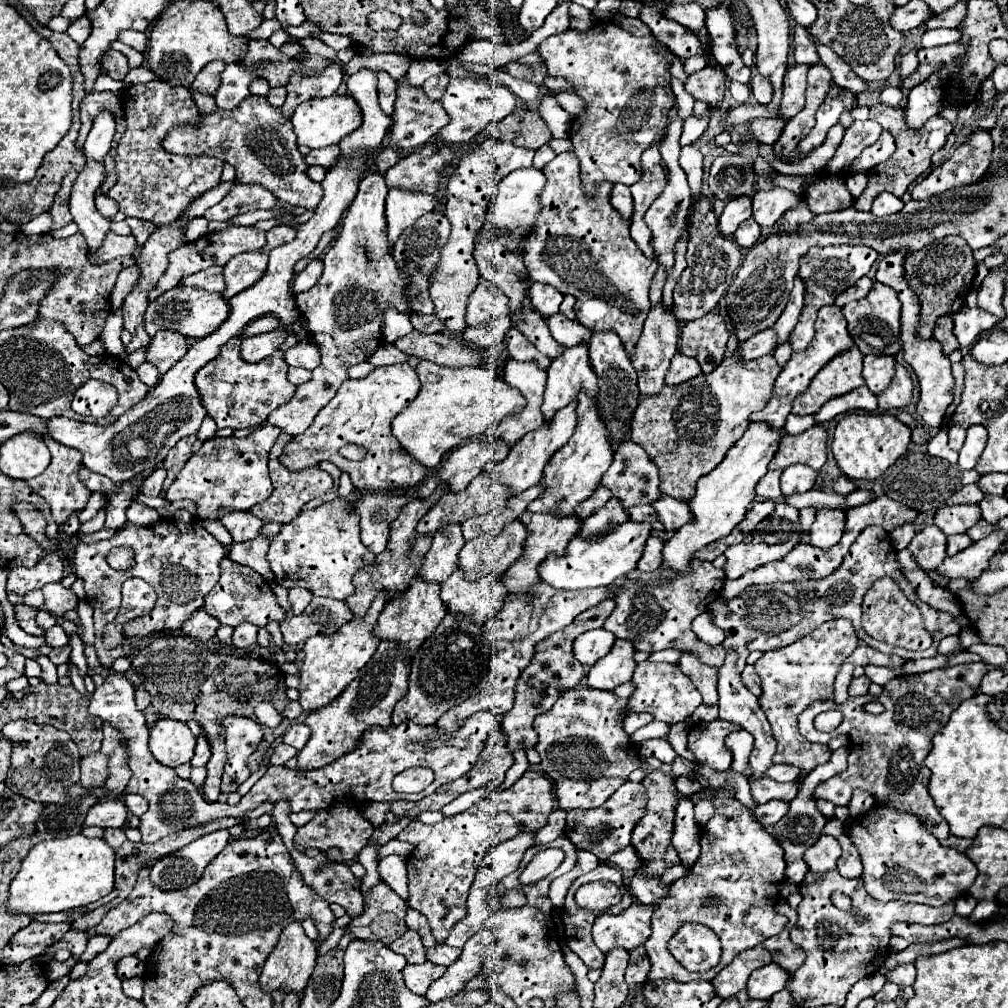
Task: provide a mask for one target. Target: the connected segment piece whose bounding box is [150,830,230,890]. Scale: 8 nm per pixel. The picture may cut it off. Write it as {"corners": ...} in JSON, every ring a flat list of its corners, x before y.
{"corners":[[216,830,196,842,190,842,182,850,160,858,150,868,152,884,160,886,160,890,180,890,184,886,192,886,198,878,202,878,204,868,222,852,228,840,228,830]]}

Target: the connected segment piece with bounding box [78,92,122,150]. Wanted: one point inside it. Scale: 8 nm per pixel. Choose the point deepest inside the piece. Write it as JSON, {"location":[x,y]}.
{"location":[93,104]}

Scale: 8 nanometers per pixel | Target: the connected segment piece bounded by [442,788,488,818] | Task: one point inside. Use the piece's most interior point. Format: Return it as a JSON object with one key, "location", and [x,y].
{"location":[467,799]}

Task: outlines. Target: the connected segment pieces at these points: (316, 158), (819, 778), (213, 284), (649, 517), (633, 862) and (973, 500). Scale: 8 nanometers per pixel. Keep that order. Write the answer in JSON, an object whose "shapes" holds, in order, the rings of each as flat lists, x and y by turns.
{"shapes":[[[328,146,328,148,320,148,320,150,312,150,308,156,306,156,306,162,308,164,320,164,324,168,328,168,336,156,338,156,338,146]],[[838,748,838,750,834,750,830,762,826,762,824,766,818,766,816,770,812,770,812,772,804,778,804,782,802,782,802,786,800,786,800,792,798,792,798,798,794,798,794,802,790,802,790,810,786,812,786,816,774,826,774,832,778,834,776,838,778,838,780,846,784,848,784,858,786,858,786,864,788,864,788,866,786,866,786,882,798,882,798,884,800,884,800,882,804,880,806,872,808,872,808,866,806,866,806,862,804,862,802,856,804,856,806,848,814,846,814,842,820,838,822,826,826,824,824,814,816,808,814,790,816,790,816,786,818,786,820,782,824,782,824,780,828,780,828,778,844,772,846,766,848,766,846,758,848,758,848,748]],[[212,266,212,268,206,268,202,272,196,272,188,278,184,278,182,284,198,286,198,288,204,288,204,290,210,290,210,292,220,292,220,294,222,294,222,290,226,290,220,266]],[[638,504,638,506,632,506,628,512,630,512,630,520,648,522,648,524,652,524,656,530,664,530,664,526,658,522,658,514,654,514,654,508,652,508,652,506]],[[626,846,626,850,620,850,614,854,614,858,608,858,606,864,614,864,622,870,636,870,640,866,640,858,636,856,636,850,632,846]],[[970,484,964,486,962,490,958,490,956,494,952,494,952,498,946,504,980,504,984,498,984,492,978,488,978,484]]]}

